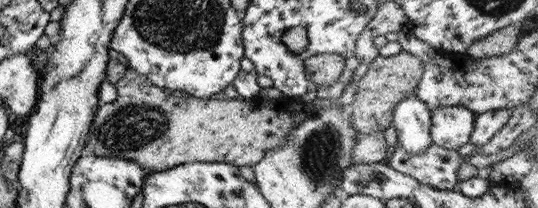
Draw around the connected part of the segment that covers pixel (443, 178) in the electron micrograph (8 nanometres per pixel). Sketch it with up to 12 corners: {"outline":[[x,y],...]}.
{"outline":[[398,144],[388,164],[438,190],[455,190],[466,159],[430,145],[408,153]]}

